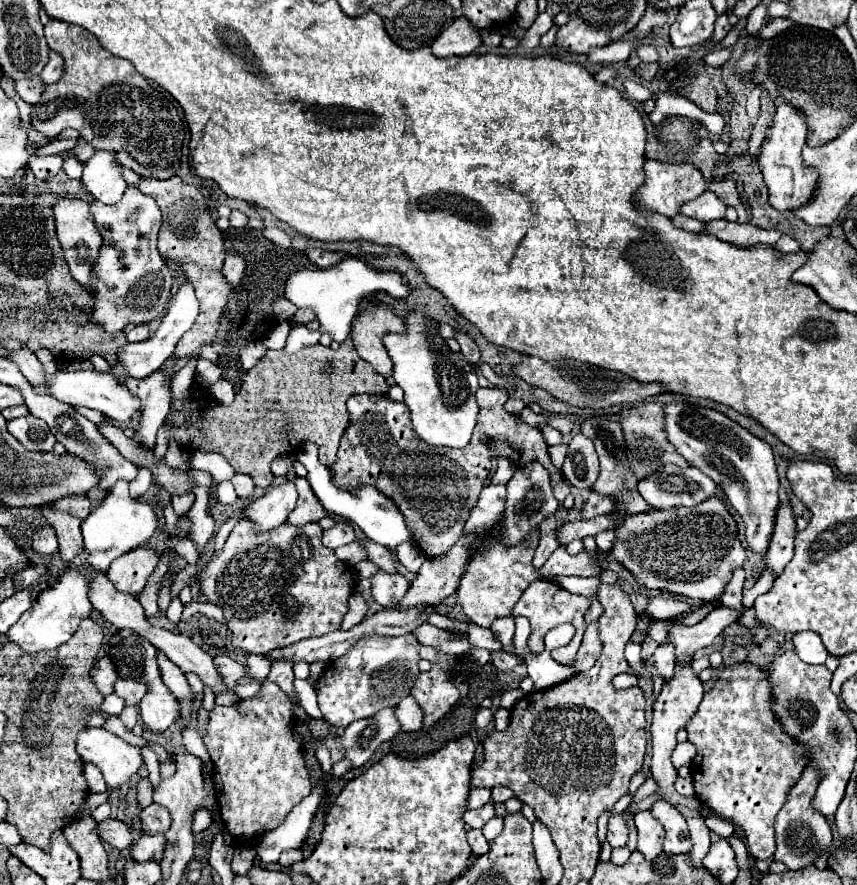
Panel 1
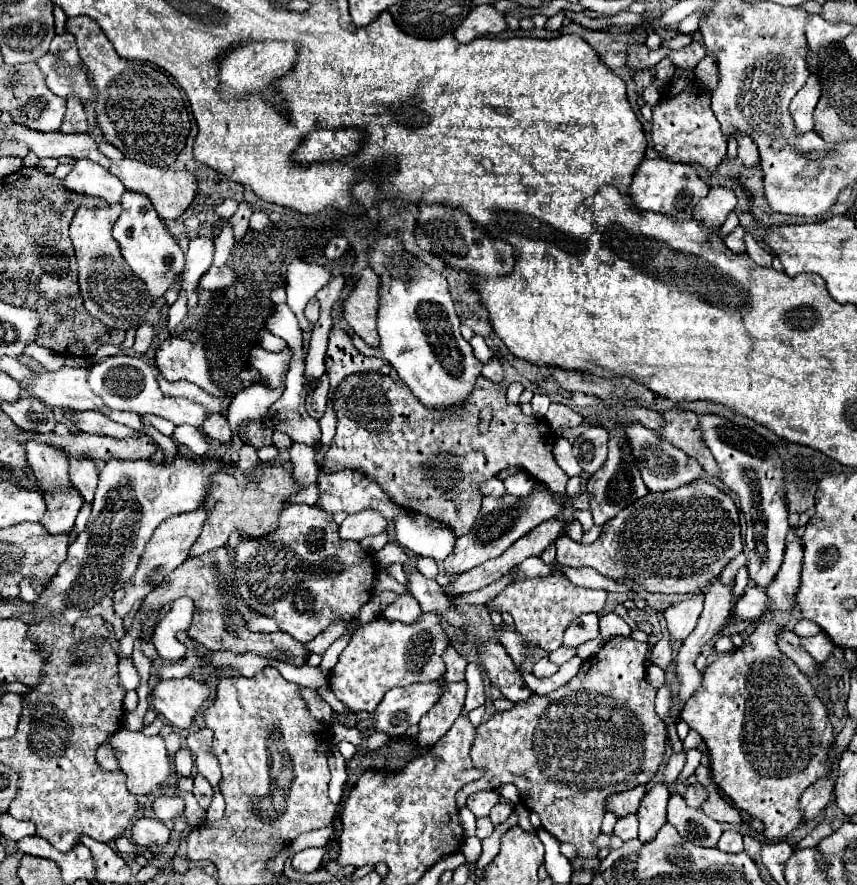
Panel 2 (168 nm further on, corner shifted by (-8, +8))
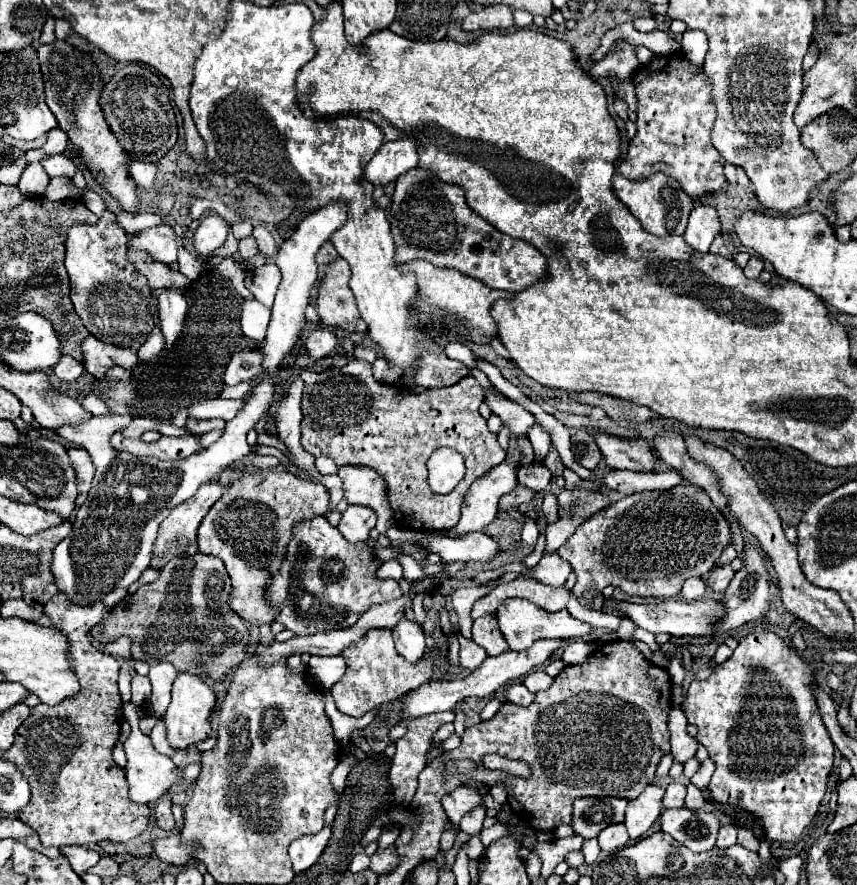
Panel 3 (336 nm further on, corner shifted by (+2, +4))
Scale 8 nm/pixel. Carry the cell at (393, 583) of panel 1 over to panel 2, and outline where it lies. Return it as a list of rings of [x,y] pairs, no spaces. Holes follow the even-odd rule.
[[[404,592],[400,594],[384,612],[384,618],[390,618],[390,620],[400,620],[400,622],[406,622],[406,624],[412,624],[418,620],[418,616],[422,614],[416,598],[412,598],[410,592]]]

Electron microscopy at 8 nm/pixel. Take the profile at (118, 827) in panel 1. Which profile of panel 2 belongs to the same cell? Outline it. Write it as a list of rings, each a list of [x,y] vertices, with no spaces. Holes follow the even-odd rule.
[[[140,816],[132,826],[132,842],[144,848],[162,848],[168,844],[170,830],[156,818]]]

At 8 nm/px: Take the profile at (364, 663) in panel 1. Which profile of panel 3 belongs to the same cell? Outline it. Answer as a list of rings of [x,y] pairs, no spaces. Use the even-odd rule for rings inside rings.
[[[388,628],[368,630],[368,634],[354,642],[350,648],[346,648],[342,656],[346,658],[348,668],[342,680],[330,688],[330,692],[334,696],[336,708],[348,716],[364,716],[378,704],[402,698],[410,690],[416,690],[418,686],[428,682],[436,664],[436,658],[422,658],[416,664],[410,664],[404,658],[400,658],[400,654],[394,648],[392,632]]]

